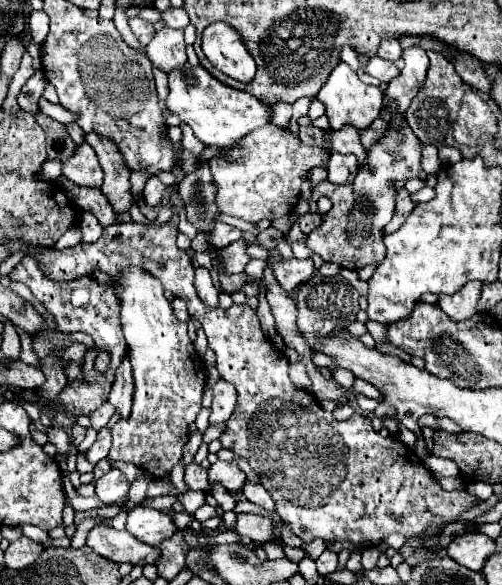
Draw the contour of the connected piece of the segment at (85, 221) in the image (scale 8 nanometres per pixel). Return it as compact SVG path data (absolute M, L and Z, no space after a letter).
M88 212L80 218L80 230L82 230L82 242L94 242L102 234L102 224Z

